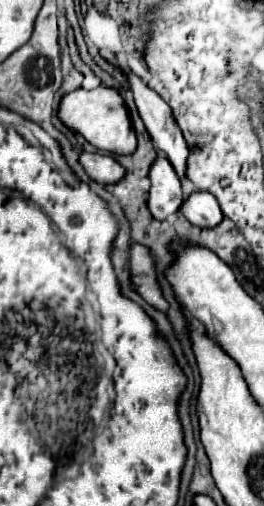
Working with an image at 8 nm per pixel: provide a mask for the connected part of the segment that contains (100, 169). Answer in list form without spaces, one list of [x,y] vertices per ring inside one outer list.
[[[80,154],[80,164],[88,172],[88,176],[104,186],[108,184],[118,184],[124,178],[124,168],[112,158],[104,154]]]

